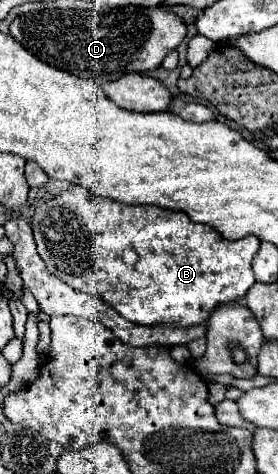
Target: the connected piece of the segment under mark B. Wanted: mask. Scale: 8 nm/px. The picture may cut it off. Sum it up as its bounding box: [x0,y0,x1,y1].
[31,186,259,326]

